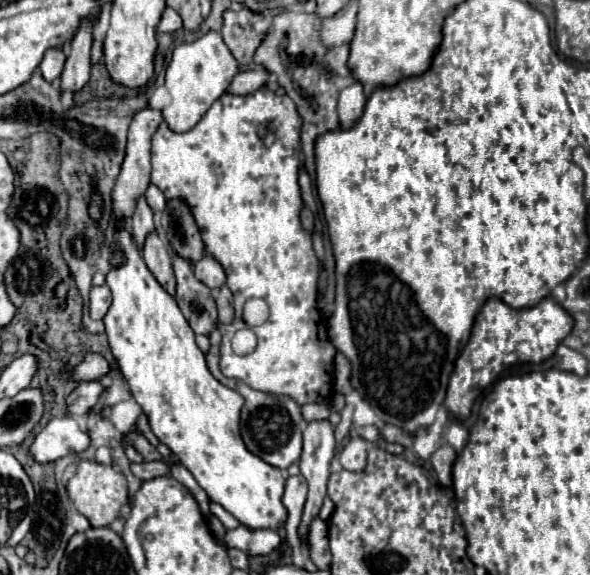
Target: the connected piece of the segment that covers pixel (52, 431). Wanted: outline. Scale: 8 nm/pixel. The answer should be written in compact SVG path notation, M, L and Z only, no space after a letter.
M68 415L68 417L54 417L34 439L30 451L34 455L34 459L38 463L50 463L50 461L56 461L56 459L62 459L66 455L72 455L72 453L82 453L90 447L90 435L88 431L82 431L78 427L78 423Z

